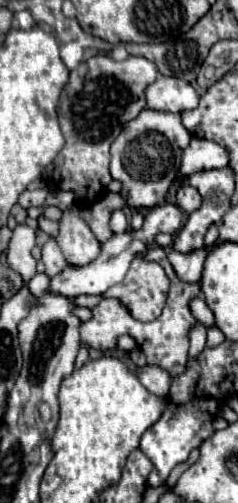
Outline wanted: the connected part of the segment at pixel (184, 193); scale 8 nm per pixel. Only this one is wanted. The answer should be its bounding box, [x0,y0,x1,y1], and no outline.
[177,183,201,213]

